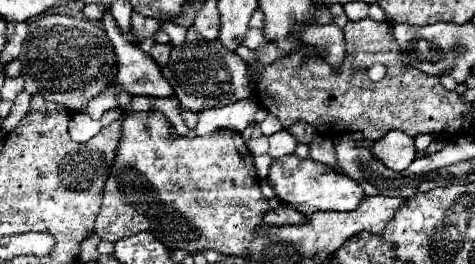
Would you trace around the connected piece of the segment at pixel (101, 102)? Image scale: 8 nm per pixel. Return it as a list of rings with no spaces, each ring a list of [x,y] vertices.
[[[112,85],[110,89],[106,89],[106,91],[102,91],[100,95],[96,95],[88,105],[84,105],[82,109],[78,109],[78,113],[86,113],[86,115],[90,115],[92,119],[100,119],[104,111],[118,107],[116,93],[120,93],[120,91],[122,91],[122,89],[118,89],[118,85]]]

